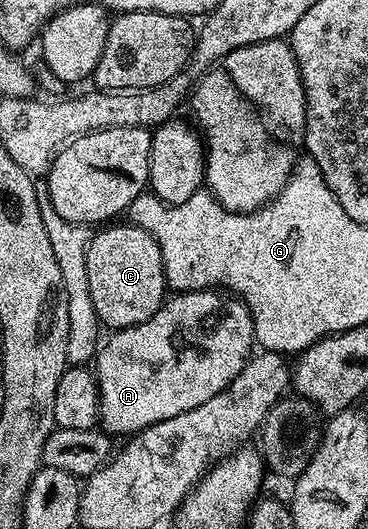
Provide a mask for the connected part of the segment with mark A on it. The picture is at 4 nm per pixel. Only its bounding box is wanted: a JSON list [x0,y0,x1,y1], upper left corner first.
[96,289,256,435]

